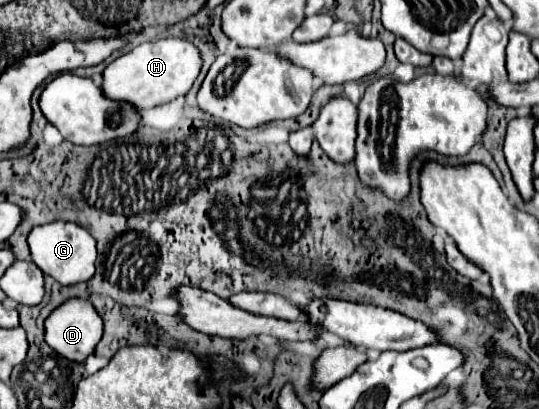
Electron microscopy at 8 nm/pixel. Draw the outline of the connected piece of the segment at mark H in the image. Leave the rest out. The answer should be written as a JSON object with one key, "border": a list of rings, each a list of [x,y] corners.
{"border":[[[165,38],[157,42],[145,42],[127,54],[115,58],[103,72],[101,90],[115,102],[131,102],[137,112],[185,96],[193,86],[201,70],[199,50],[181,38]]]}

